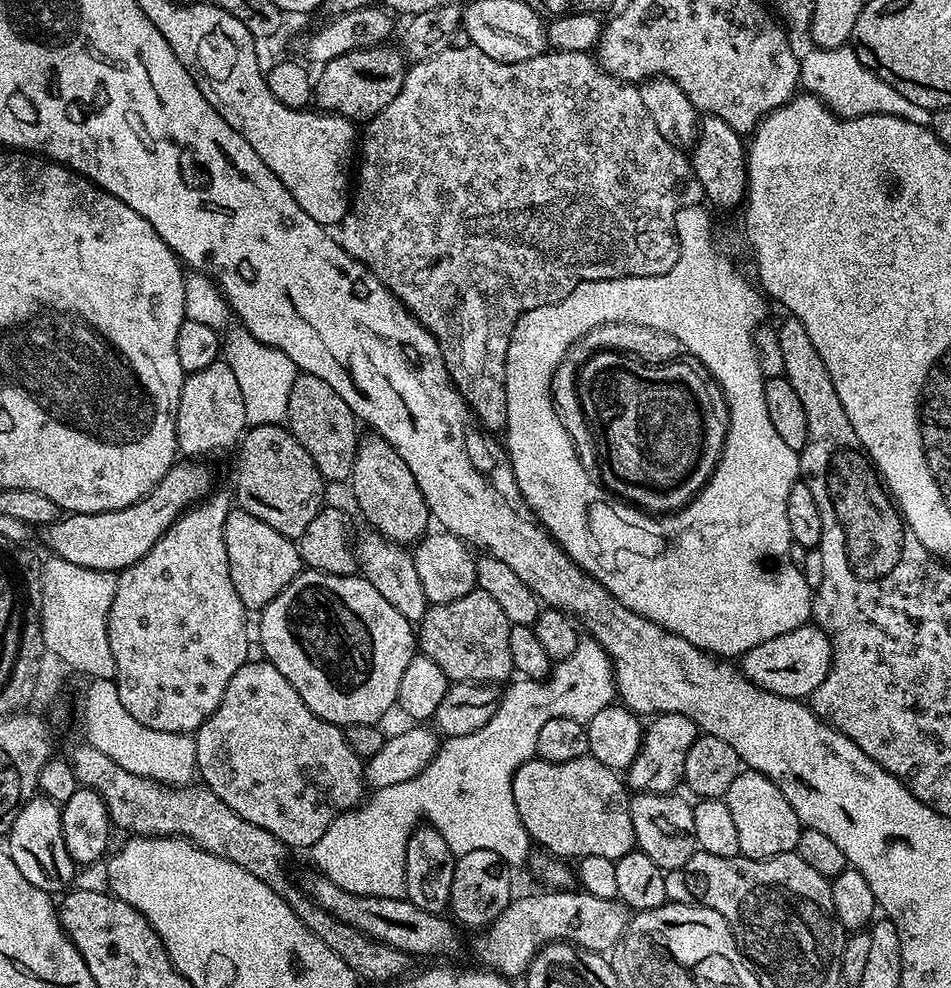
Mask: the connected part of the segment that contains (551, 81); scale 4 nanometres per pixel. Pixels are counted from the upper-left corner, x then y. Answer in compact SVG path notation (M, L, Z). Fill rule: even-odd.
M449 46L446 50L442 50L442 54L434 54L434 58L415 61L404 73L402 90L398 90L398 98L394 98L394 102L390 102L390 106L386 106L386 110L382 110L382 114L378 114L374 119L367 121L365 128L368 129L365 132L363 129L362 139L358 144L360 181L357 184L355 181L354 195L351 197L348 213L344 215L343 222L338 225L340 245L358 262L366 265L378 279L382 280L385 286L416 315L418 322L422 322L422 326L430 329L442 350L444 365L450 374L452 383L456 385L457 390L462 394L462 398L471 408L473 416L488 430L503 429L506 425L506 390L504 389L504 383L506 382L506 350L510 346L512 331L521 314L534 310L538 306L546 306L566 298L566 294L570 294L570 290L574 290L574 286L578 286L581 280L609 280L610 278L622 278L623 276L657 276L659 272L667 272L669 267L675 264L677 258L680 257L680 243L676 237L678 210L685 204L694 204L705 199L704 187L702 182L698 182L698 178L694 174L691 159L681 149L675 148L670 142L666 142L666 138L662 136L658 126L654 126L654 118L650 118L650 110L646 110L646 106L642 102L639 87L635 83L611 76L602 67L595 55L587 52L546 50L541 56L507 64L506 62L498 62L494 58L486 58L486 54L482 54L482 50L477 48L456 49Z

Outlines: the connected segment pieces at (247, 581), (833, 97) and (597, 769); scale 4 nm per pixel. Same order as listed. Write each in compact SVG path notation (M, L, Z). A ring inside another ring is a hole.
M238 506L228 513L224 537L226 562L230 562L230 582L234 582L238 598L242 598L244 607L249 610L262 610L274 602L274 598L278 598L278 594L282 594L282 590L286 590L288 583L302 570L297 541L287 540L278 534L278 530L266 526L262 518L254 518L254 514Z
M851 47L817 48L800 56L800 84L811 95L823 100L837 116L865 116L866 114L890 114L906 118L910 122L931 125L932 112L926 106L917 106L910 98L898 94L878 74L874 74L863 64Z
M593 756L574 758L574 762L527 760L514 774L512 789L522 826L551 855L579 858L595 854L617 861L636 848L629 789L617 769L602 766Z

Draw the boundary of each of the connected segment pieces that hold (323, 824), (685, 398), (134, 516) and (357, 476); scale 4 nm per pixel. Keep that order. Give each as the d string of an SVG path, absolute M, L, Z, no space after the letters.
M263 658L249 659L238 674L230 678L230 686L226 686L218 710L196 729L194 739L196 770L199 779L204 779L201 780L203 787L218 794L218 798L222 798L234 814L246 818L246 822L270 830L270 834L289 850L311 850L336 816L357 807L365 799L364 764L360 756L350 750L344 728L318 718L318 714L302 702L298 690L294 690L286 677Z
M597 350L578 373L580 401L592 425L603 487L649 514L671 514L683 508L707 484L728 433L728 400L720 385L699 367L680 363L649 362L620 350Z
M177 462L173 464L171 470L165 474L154 486L152 492L147 493L138 502L126 506L123 510L110 510L109 512L73 512L61 515L56 523L43 529L44 540L48 543L49 553L52 556L62 558L66 562L74 562L74 566L86 566L90 570L102 570L103 572L121 573L125 568L134 566L166 530L175 522L181 514L188 511L193 504L200 503L213 491L212 472L204 462Z
M365 435L356 447L351 484L352 496L368 520L371 531L405 546L415 545L429 531L430 513L426 498L422 498L422 490L418 490L418 482L414 474L410 474L410 466L402 462L398 450L394 450L394 446L381 436Z

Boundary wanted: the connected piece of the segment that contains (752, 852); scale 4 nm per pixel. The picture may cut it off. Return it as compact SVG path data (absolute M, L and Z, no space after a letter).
M742 770L722 798L730 806L734 827L738 830L740 855L751 860L769 860L778 854L796 851L801 823L794 806L786 802L786 794L761 772Z

